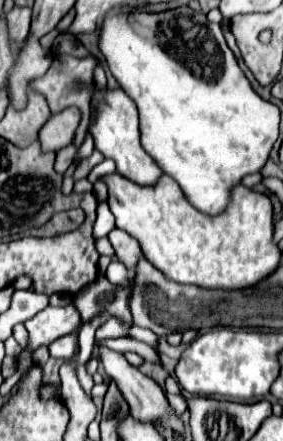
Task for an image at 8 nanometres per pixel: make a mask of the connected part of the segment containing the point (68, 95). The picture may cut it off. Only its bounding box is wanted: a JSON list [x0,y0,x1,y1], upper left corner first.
[31,54,97,150]

